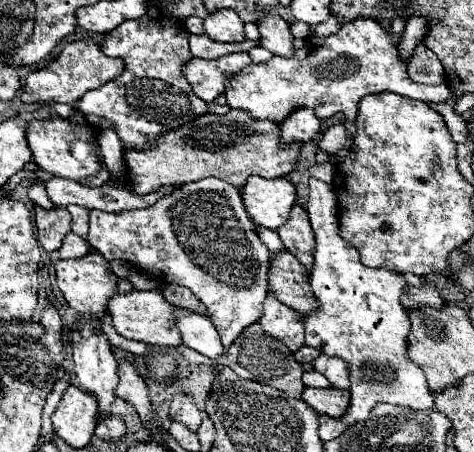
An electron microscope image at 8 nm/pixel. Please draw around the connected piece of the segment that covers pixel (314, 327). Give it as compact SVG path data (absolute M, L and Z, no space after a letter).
M311 178L307 212L317 242L313 254L315 266L309 282L317 308L303 316L305 346L349 364L351 404L341 422L349 426L365 420L377 402L399 404L411 410L435 408L425 372L407 358L411 322L401 306L401 296L409 286L403 274L389 268L369 268L361 264L359 252L339 236L337 196L333 186Z

